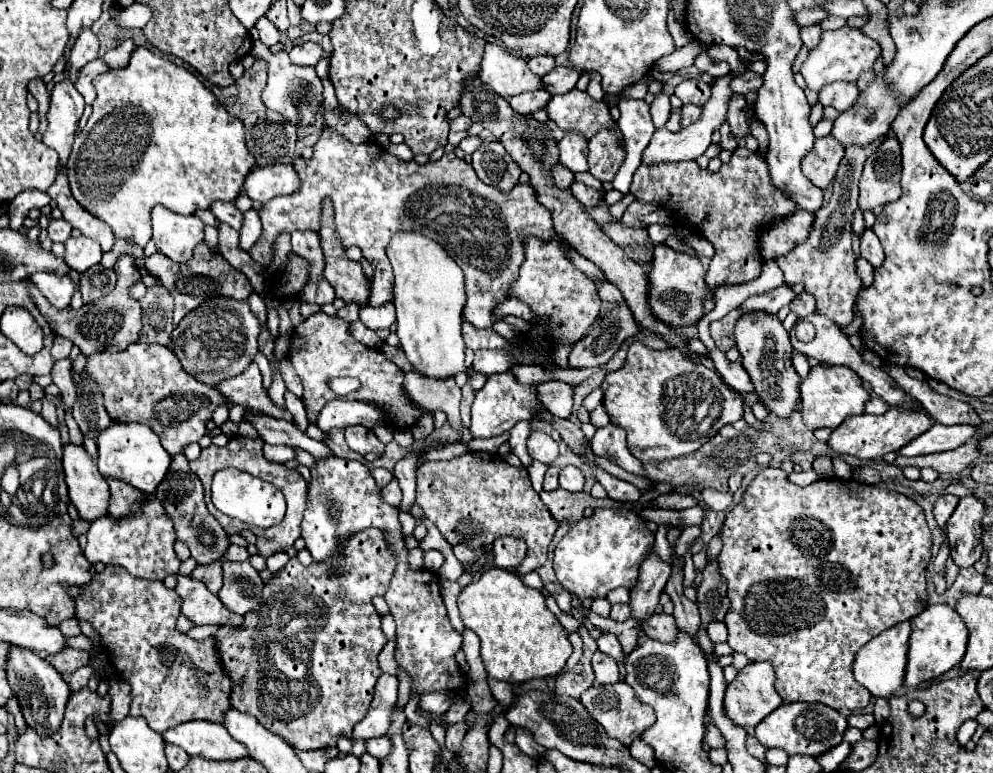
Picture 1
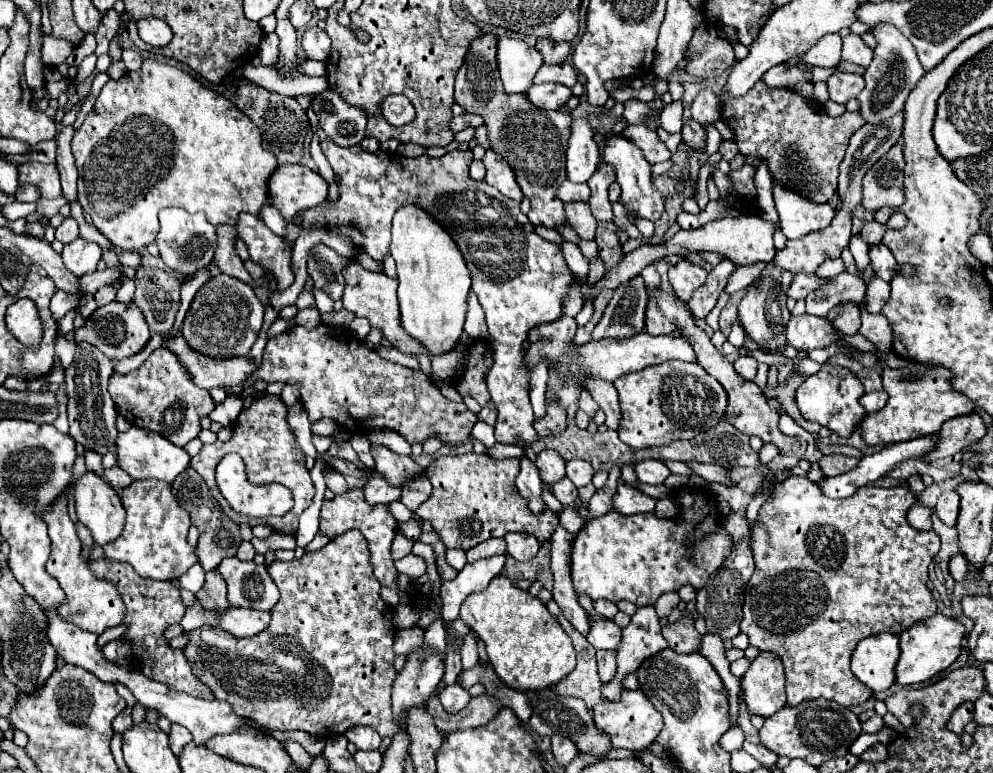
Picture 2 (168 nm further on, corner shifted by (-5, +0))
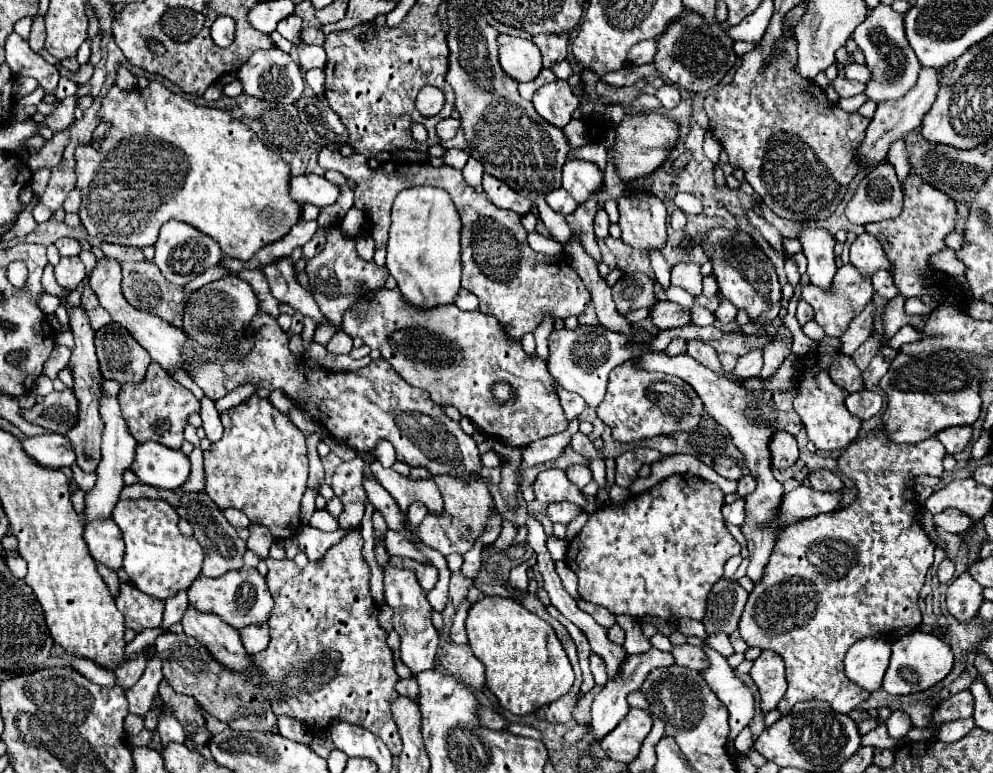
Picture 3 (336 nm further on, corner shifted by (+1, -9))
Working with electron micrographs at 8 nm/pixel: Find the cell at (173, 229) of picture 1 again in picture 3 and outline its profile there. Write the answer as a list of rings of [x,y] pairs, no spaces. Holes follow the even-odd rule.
[[[167,221],[161,231],[159,231],[159,239],[155,243],[155,265],[159,267],[159,271],[163,273],[163,277],[179,287],[183,287],[185,283],[189,283],[195,275],[201,275],[205,269],[213,267],[219,263],[219,259],[223,257],[223,253],[219,253],[219,245],[207,237],[205,233],[197,231],[195,227],[181,223],[181,221]]]

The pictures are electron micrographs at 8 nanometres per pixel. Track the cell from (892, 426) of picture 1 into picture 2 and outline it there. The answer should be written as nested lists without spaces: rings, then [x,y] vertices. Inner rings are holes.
[[[911,364],[899,370],[883,366],[883,390],[889,394],[889,400],[881,412],[867,414],[859,422],[861,438],[865,440],[865,444],[869,446],[893,444],[893,442],[905,442],[919,436],[927,436],[939,432],[945,420],[961,414],[969,414],[975,408],[975,404],[951,386],[949,376],[951,376],[949,370],[941,366]]]

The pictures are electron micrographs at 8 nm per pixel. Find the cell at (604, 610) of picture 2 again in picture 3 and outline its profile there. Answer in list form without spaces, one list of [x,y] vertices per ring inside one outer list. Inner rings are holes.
[[[579,599],[577,603],[579,603],[579,609],[585,611],[585,613],[589,613],[589,615],[591,615],[601,627],[609,627],[609,625],[615,623],[615,615],[609,613],[605,607],[599,607],[599,605],[587,603],[587,601],[583,601],[583,599]]]

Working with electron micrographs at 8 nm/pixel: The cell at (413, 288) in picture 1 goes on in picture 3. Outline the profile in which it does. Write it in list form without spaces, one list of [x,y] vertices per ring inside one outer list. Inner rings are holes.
[[[409,187],[395,197],[385,266],[397,281],[403,297],[415,307],[455,303],[461,289],[461,219],[457,207],[439,187]]]

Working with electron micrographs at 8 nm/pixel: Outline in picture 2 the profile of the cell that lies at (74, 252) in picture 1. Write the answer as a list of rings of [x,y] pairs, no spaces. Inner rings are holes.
[[[77,238],[65,244],[61,256],[67,270],[71,270],[75,276],[85,276],[97,270],[97,264],[101,260],[101,248],[95,242]]]

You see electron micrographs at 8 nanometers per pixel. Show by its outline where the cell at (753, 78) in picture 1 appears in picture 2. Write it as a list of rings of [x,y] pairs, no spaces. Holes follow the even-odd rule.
[[[773,66],[771,70],[765,72],[765,78],[761,78],[765,82],[765,86],[769,88],[785,88],[789,84],[795,84],[795,82],[807,82],[809,80],[809,74],[803,74],[797,66],[793,68],[787,68],[787,66]]]

